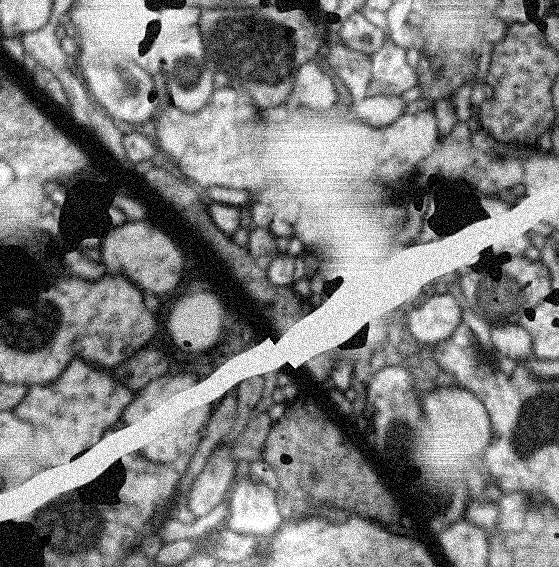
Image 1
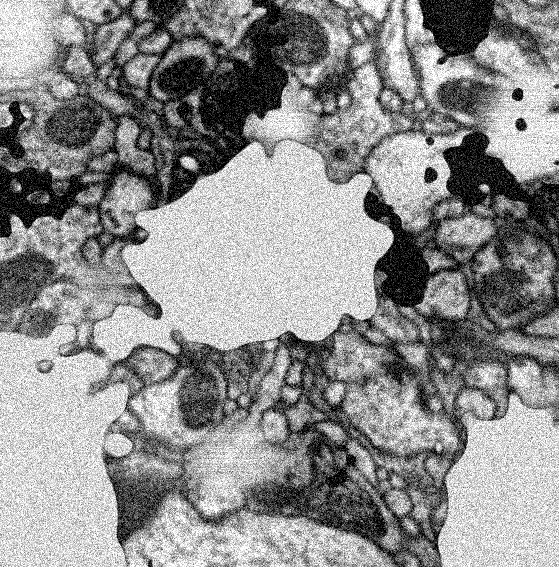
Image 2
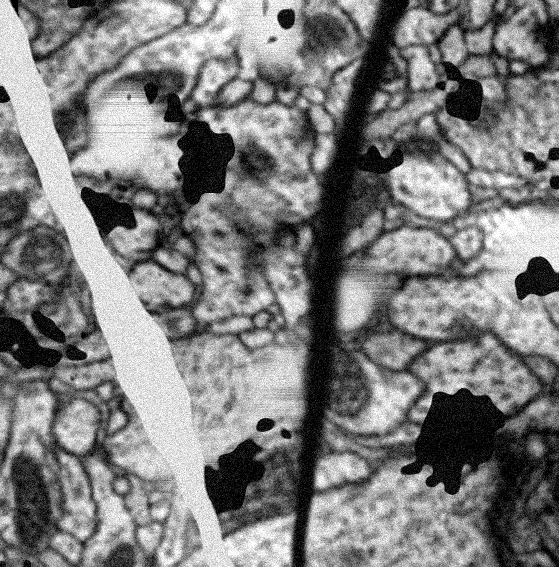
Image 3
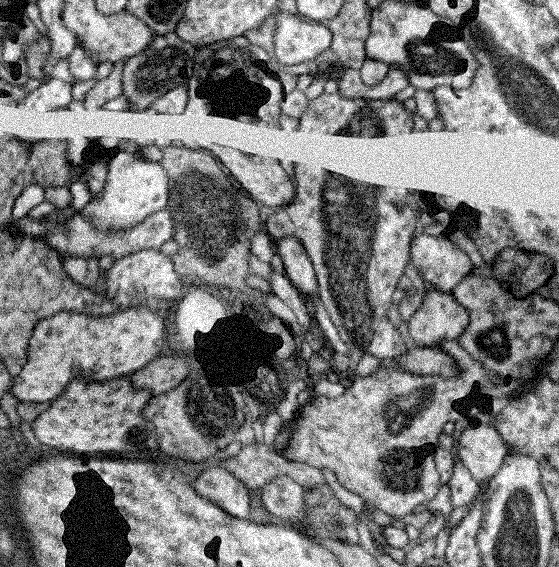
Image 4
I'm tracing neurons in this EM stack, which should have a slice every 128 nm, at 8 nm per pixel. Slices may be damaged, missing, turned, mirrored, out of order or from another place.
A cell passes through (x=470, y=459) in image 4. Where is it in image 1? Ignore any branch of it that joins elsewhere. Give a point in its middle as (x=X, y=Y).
(x=460, y=421)

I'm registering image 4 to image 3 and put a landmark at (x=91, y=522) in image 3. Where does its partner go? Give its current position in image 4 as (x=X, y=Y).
(x=463, y=547)

